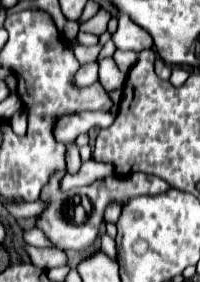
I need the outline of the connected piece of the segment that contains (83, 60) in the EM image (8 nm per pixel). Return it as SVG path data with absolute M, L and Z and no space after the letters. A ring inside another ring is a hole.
M75 42L75 46L73 47L73 53L77 60L79 61L80 65L84 65L95 61L101 49L102 47L99 44L85 47Z

